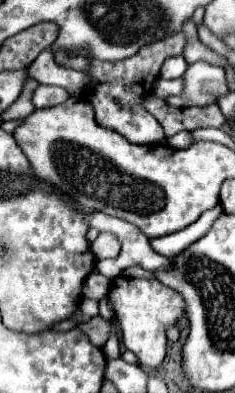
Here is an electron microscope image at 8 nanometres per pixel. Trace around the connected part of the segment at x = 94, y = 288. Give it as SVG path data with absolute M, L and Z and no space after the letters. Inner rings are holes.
M91 274L83 284L83 298L91 298L99 302L103 296L107 296L109 284L111 280L107 280L103 274Z

